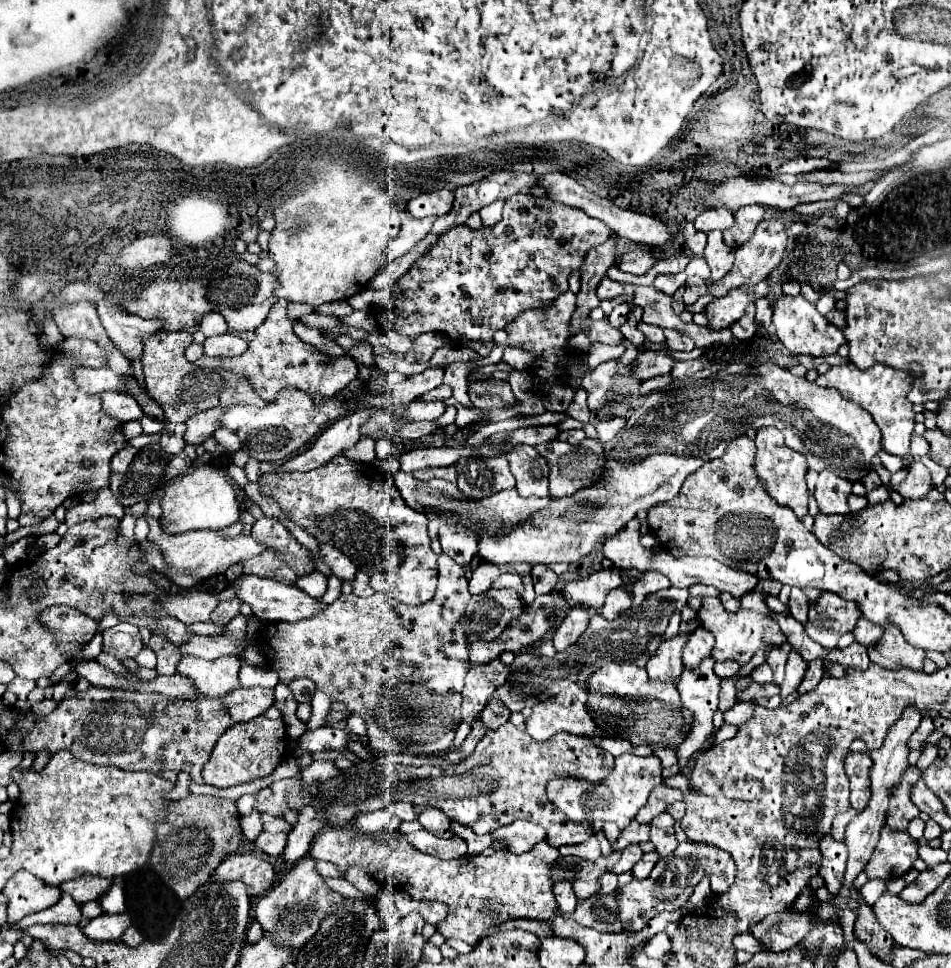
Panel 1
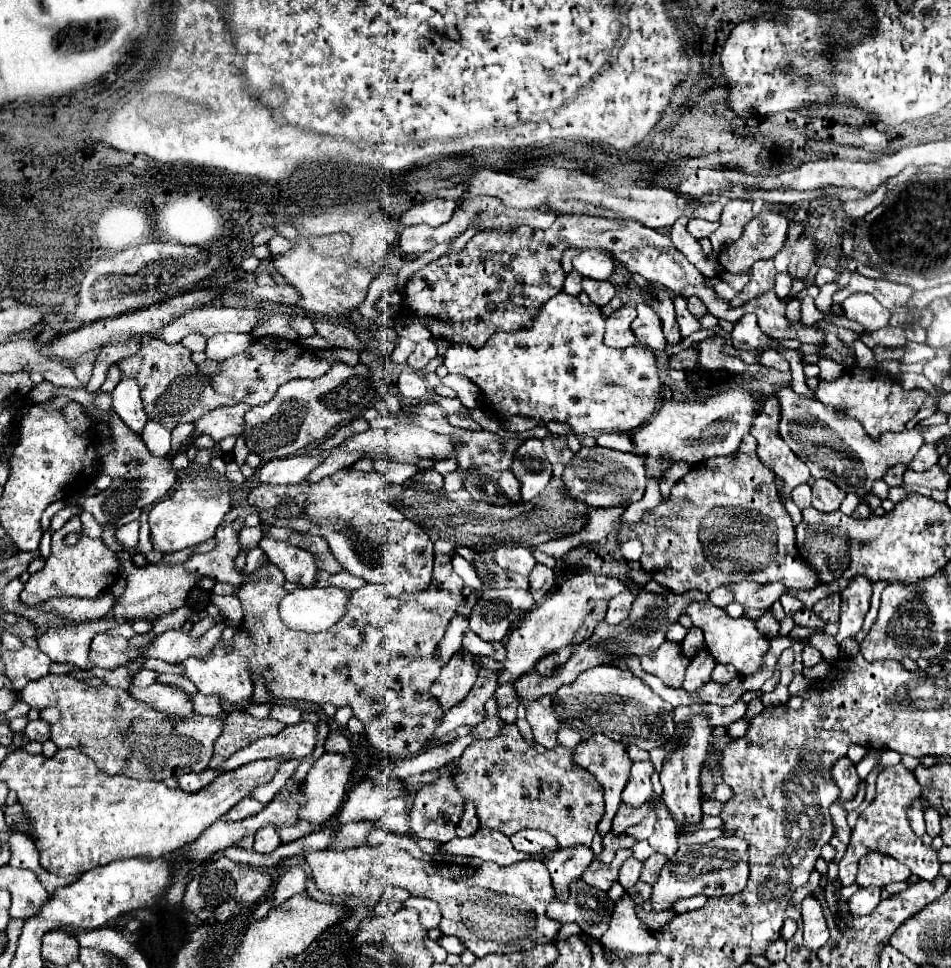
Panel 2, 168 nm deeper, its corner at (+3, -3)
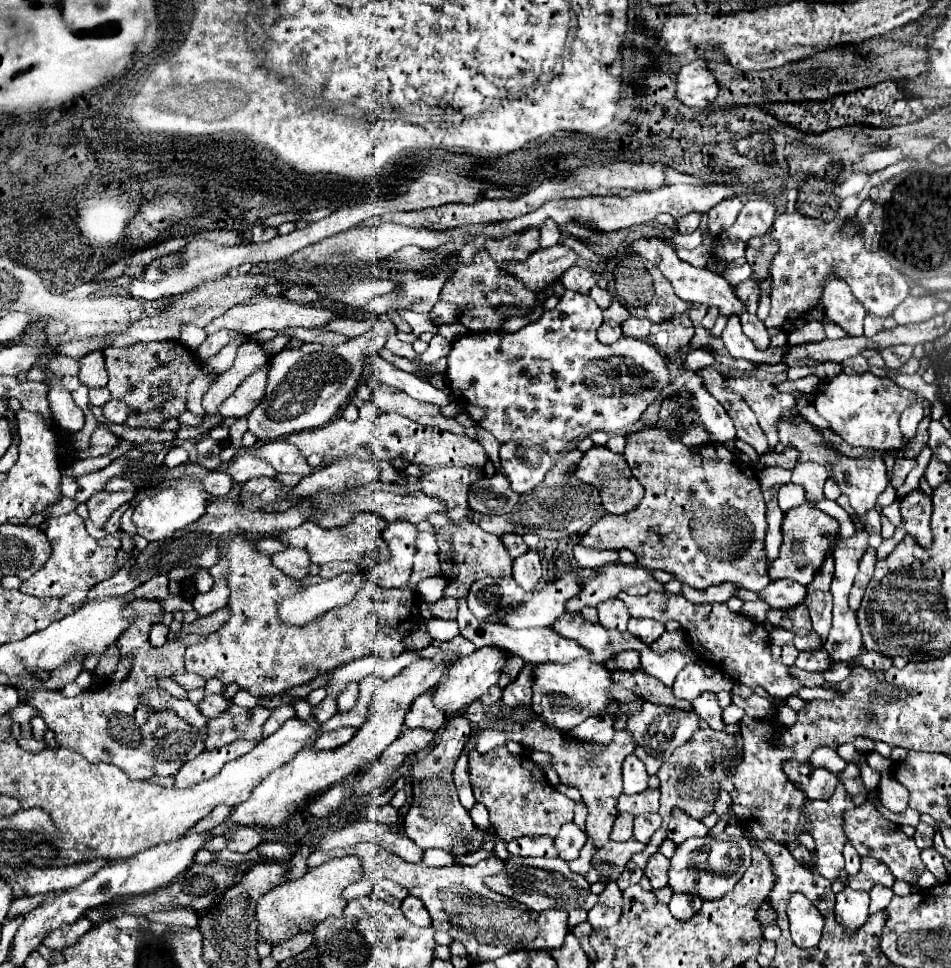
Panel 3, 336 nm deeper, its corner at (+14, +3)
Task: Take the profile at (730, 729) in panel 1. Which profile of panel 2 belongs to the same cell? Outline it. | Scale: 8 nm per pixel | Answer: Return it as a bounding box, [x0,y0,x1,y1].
[727,716,749,740]

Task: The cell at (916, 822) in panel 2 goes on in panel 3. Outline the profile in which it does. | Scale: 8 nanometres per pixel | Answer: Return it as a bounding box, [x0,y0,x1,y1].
[878,774,910,814]

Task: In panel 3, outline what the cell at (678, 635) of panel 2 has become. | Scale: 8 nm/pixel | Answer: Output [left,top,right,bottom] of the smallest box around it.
[628,618,666,644]

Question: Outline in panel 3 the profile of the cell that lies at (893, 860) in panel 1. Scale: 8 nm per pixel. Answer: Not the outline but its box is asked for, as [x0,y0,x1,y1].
[848,856,896,892]

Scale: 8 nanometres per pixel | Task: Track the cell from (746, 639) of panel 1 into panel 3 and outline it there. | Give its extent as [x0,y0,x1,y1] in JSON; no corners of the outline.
[620,592,802,698]

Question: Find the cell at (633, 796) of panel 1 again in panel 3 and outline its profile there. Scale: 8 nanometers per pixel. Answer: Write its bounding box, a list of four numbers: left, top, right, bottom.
[622,754,648,794]

